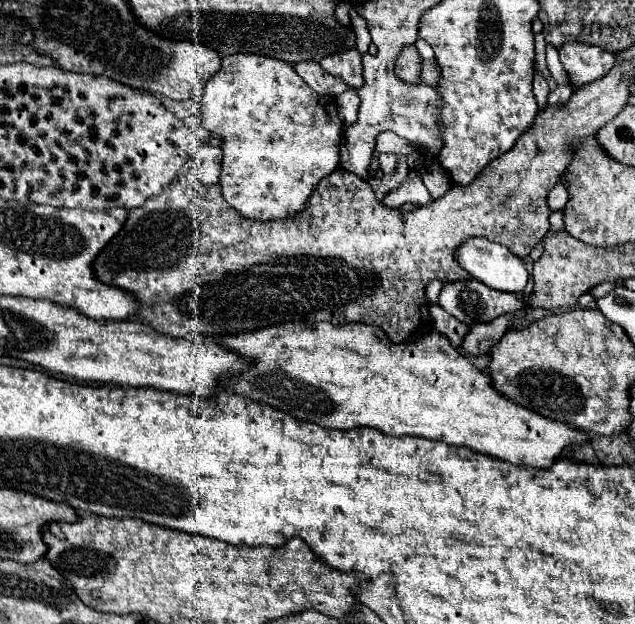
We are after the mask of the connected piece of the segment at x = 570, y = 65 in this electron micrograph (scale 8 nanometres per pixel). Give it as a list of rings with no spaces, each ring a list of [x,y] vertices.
[[[568,42],[560,48],[560,62],[568,72],[570,84],[580,88],[604,76],[614,66],[616,56],[590,44]]]

